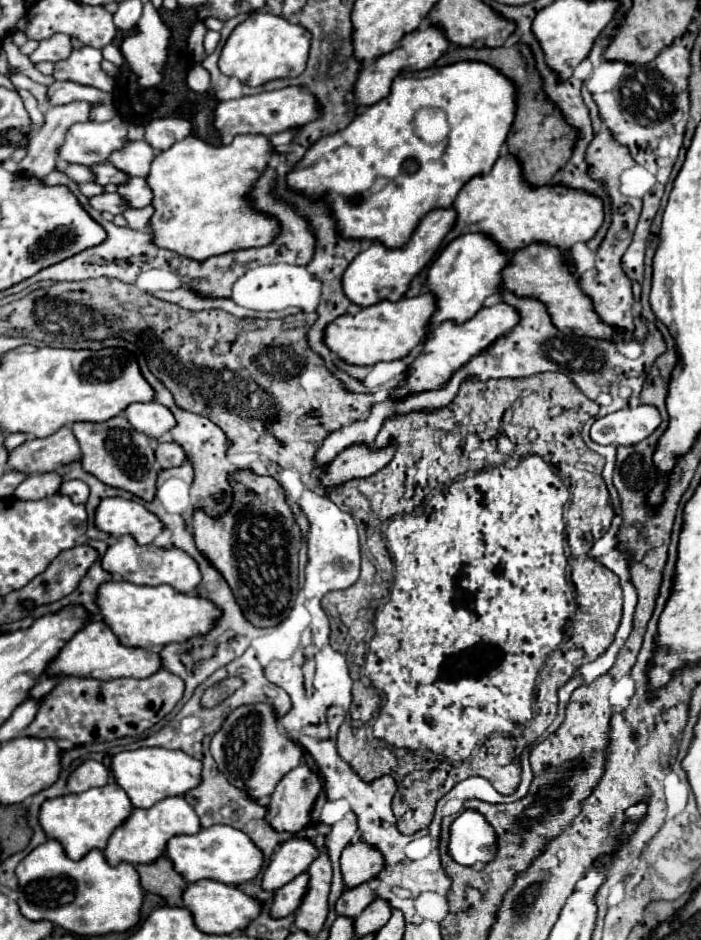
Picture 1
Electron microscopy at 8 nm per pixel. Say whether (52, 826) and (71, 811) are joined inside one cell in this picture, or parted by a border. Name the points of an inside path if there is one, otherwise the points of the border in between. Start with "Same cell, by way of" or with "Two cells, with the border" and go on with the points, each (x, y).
Same cell, by way of (66, 824)

